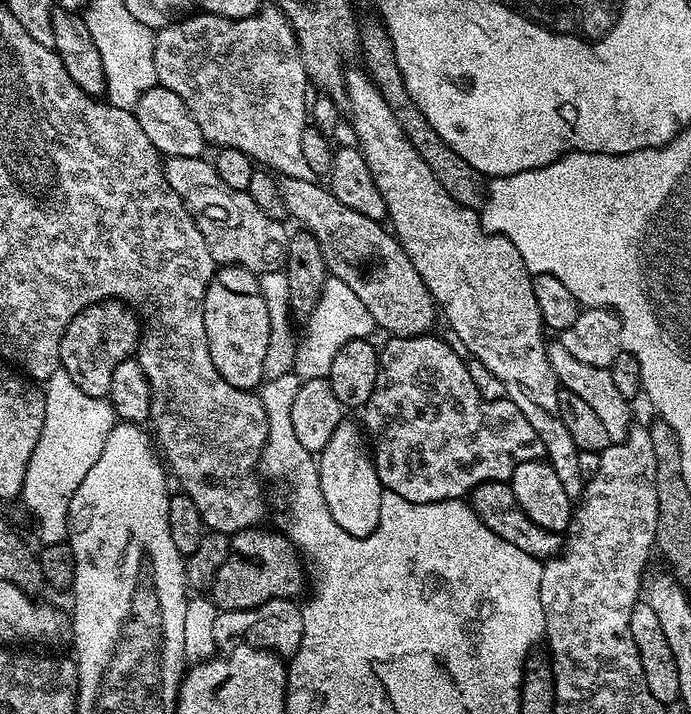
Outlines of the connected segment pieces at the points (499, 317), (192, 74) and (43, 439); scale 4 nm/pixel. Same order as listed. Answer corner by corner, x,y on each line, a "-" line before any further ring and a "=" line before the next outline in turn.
349,67
345,71
344,96
348,100
347,113
349,110
352,114
352,126
357,140
355,143
370,166
370,174
378,190
382,190
382,198
388,211
387,219
392,220
391,231
406,250
414,270
418,270
422,282
428,287
429,294
436,301
439,315
448,319
453,334
460,339
459,347
471,359
482,362
486,370
491,370
503,382
507,399
512,400
514,406
522,410
530,426
534,426
534,434
538,434
544,447
544,456
554,474
562,478
566,494
573,502
579,501
584,495
586,480
578,470
578,449
574,446
574,438
570,438
570,430
566,430
560,417
562,389
550,366
548,344
544,340
544,319
538,308
538,298
534,296
533,275
522,262
522,254
518,254
514,242
506,237
485,232
477,209
462,206
454,202
450,194
446,194
442,182
434,178
434,170
430,170
430,166
422,162
422,154
418,154
418,150
410,146
410,138
406,138
402,126
398,126
398,118
394,118
390,106
386,106
386,98
382,98
378,86
374,86
363,67
=
264,6
255,16
241,20
193,14
159,29
155,38
154,70
159,87
174,90
186,102
209,145
242,150
257,165
280,176
313,179
306,158
302,158
302,134
310,120
310,81
304,59
300,57
296,32
279,8
=
63,370
50,374
43,385
46,402
46,418
42,426
42,434
38,438
36,460
66,460
66,480
75,486
86,478
90,466
98,462
98,454
102,454
102,446
113,426
118,423
116,412
105,397
82,394
70,374

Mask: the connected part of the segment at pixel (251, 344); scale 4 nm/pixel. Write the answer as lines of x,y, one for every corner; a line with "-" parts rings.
235,266
217,267
212,276
210,286
204,299
204,321
206,322
206,342
210,346
210,358
214,358
214,366
230,386
259,389
264,383
263,367
265,365
266,346
270,341
269,311
266,310
265,299
259,286
260,277
255,272

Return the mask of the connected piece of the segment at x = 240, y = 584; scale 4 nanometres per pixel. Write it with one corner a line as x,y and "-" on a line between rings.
263,527
247,528
241,532
233,532
228,546
228,557
222,566
218,566
218,574
214,574
214,582
210,589
210,599
216,603
220,612
234,610
250,610
262,606
271,600
291,600
299,597
299,592
306,588
306,564
295,544
288,540
283,531
263,532

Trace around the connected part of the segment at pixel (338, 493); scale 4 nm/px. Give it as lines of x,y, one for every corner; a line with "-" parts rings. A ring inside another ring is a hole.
351,418
340,420
334,434
330,434
330,442
326,442
318,454
318,463
322,498
326,498
326,506
330,511
335,512
336,520
359,537
372,534
382,514
382,498
386,489
380,485
376,461
366,443
363,427
357,421
355,424

